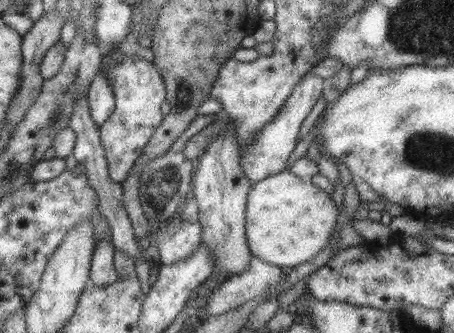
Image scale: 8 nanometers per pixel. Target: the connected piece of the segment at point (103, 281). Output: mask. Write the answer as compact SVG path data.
M109 235L96 243L91 253L89 282L94 287L104 287L116 282L118 275L113 266L114 250Z

